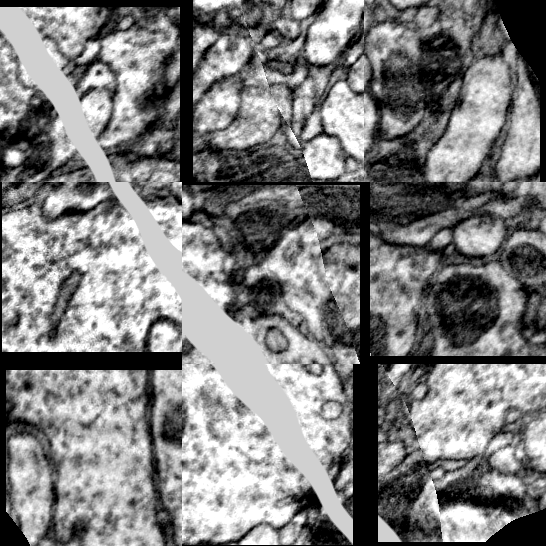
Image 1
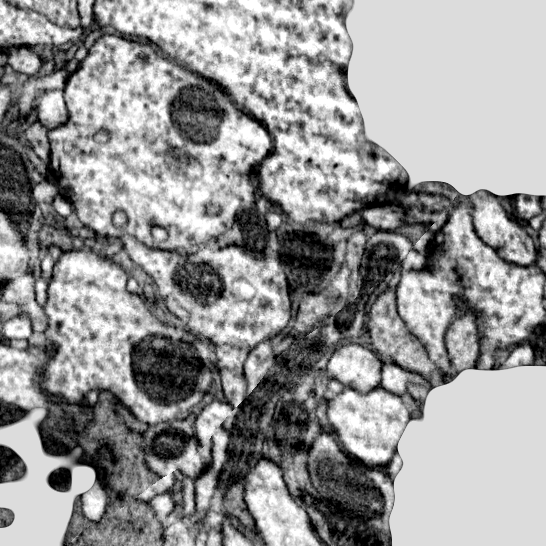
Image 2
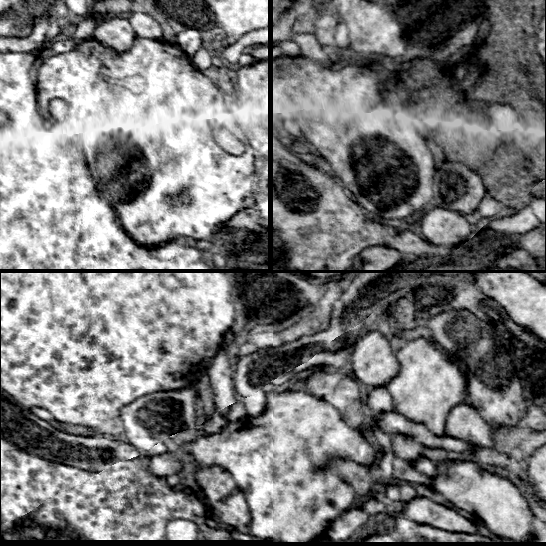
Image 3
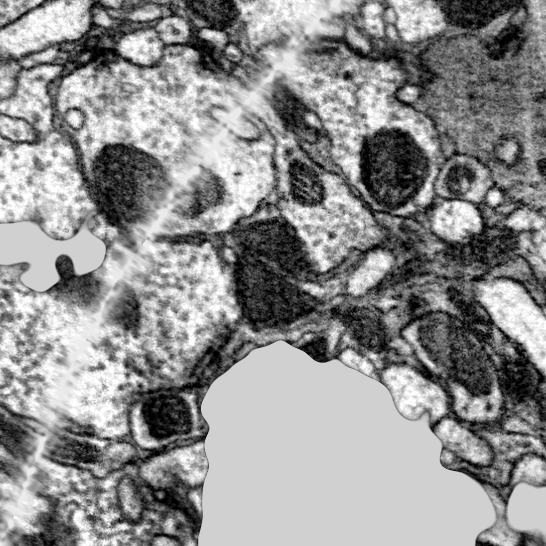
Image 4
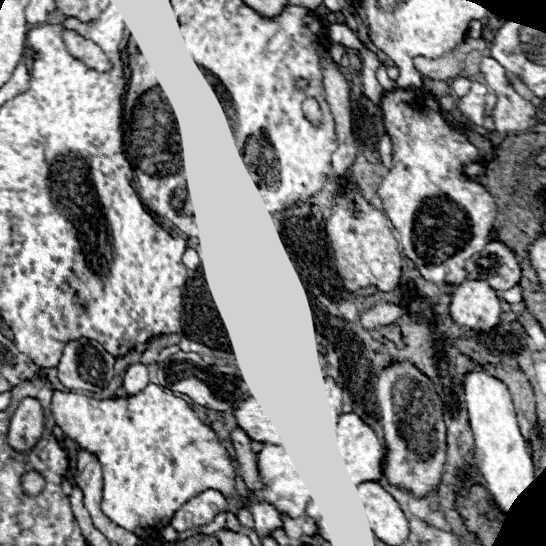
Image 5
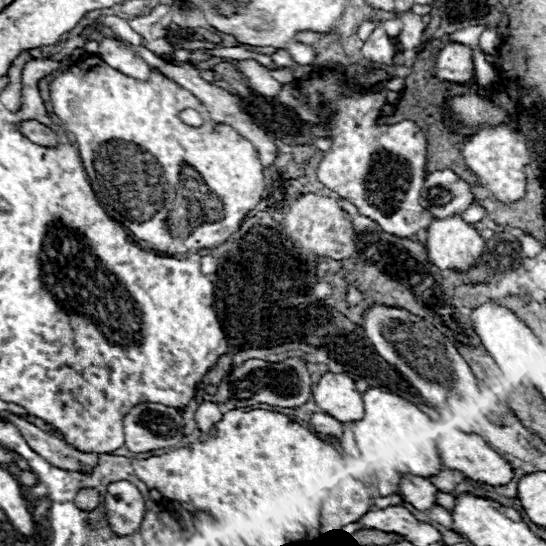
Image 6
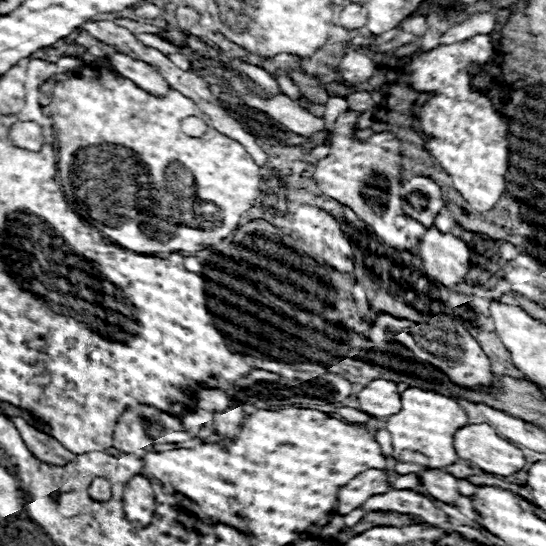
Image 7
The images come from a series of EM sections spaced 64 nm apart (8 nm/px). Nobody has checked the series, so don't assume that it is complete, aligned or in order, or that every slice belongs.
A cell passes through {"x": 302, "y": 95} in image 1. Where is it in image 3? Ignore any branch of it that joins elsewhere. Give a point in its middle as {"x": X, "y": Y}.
{"x": 404, "y": 446}

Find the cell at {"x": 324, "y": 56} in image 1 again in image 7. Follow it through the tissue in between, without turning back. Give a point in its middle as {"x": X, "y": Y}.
{"x": 509, "y": 516}

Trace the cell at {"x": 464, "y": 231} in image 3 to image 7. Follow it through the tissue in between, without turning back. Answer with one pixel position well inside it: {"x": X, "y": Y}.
{"x": 447, "y": 258}

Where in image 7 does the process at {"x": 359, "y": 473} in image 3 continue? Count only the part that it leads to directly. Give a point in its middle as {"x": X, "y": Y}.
{"x": 371, "y": 482}

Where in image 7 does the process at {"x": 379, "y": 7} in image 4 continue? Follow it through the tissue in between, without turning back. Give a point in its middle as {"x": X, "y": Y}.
{"x": 359, "y": 68}

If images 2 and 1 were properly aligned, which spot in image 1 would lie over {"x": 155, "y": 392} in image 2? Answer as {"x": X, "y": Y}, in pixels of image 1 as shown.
{"x": 491, "y": 298}

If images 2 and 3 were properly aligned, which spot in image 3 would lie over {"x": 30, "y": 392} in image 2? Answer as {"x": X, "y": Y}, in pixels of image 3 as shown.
{"x": 385, "y": 42}

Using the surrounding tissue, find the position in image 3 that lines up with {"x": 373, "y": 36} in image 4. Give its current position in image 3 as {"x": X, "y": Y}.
{"x": 329, "y": 54}

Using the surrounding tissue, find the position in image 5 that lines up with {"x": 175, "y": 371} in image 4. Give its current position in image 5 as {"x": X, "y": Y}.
{"x": 112, "y": 332}

